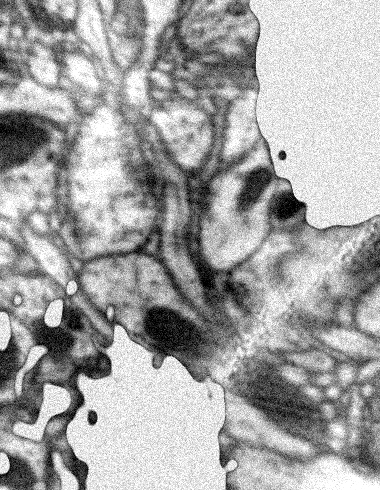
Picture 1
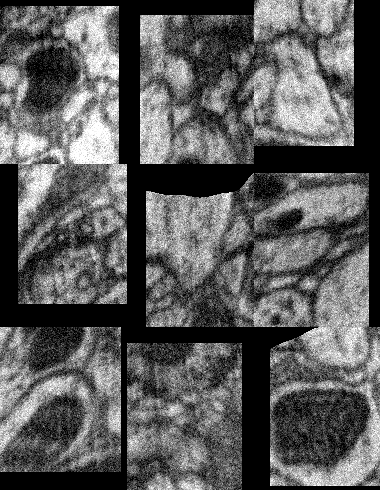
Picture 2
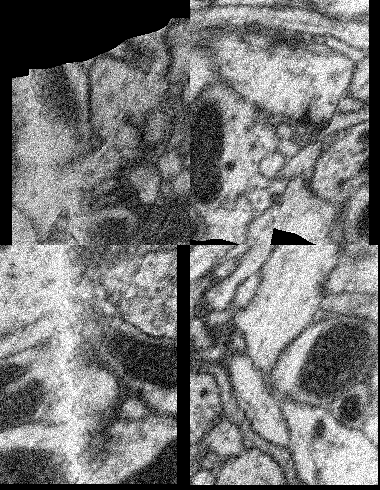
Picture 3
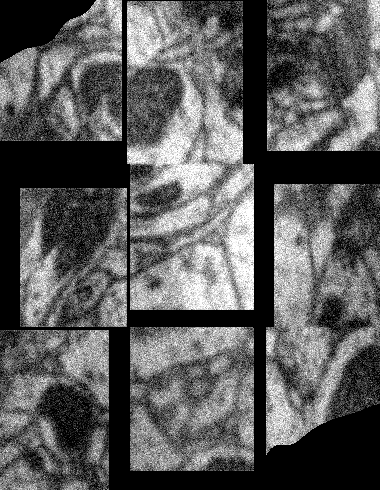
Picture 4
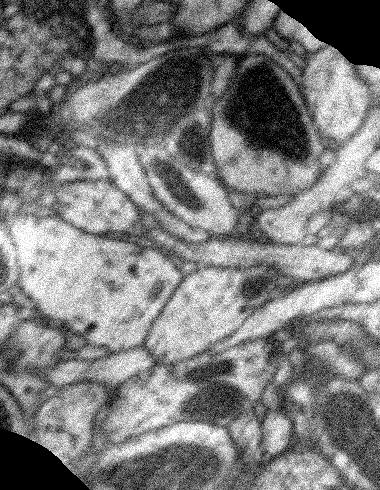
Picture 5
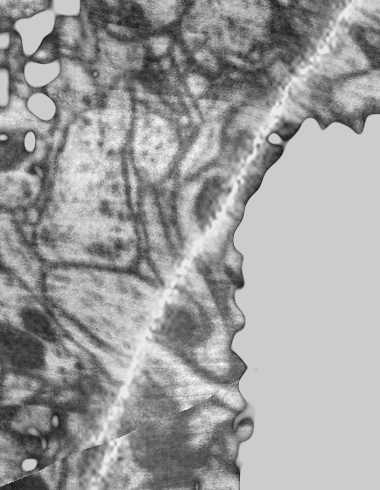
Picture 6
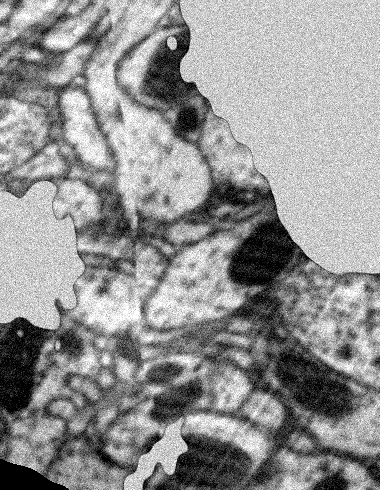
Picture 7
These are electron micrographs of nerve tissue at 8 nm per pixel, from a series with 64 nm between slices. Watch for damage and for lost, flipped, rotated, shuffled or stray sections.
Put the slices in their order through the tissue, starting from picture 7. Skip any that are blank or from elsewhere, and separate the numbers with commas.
7, 3, 1, 6, 5, 4, 2

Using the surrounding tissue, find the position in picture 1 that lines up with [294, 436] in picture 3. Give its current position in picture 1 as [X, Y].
[244, 152]

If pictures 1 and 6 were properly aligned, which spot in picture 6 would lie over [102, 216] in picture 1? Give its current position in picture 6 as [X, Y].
[83, 225]

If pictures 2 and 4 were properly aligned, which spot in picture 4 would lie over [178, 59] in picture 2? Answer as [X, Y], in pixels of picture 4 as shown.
[307, 193]

